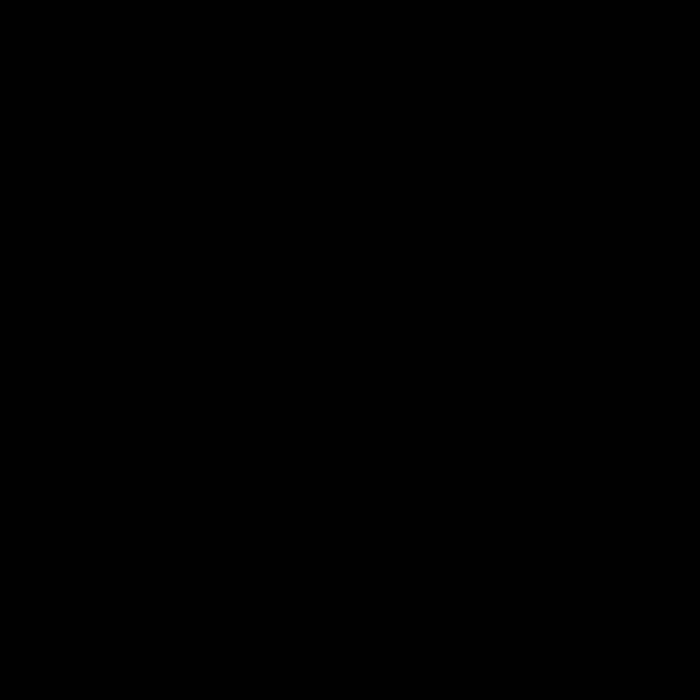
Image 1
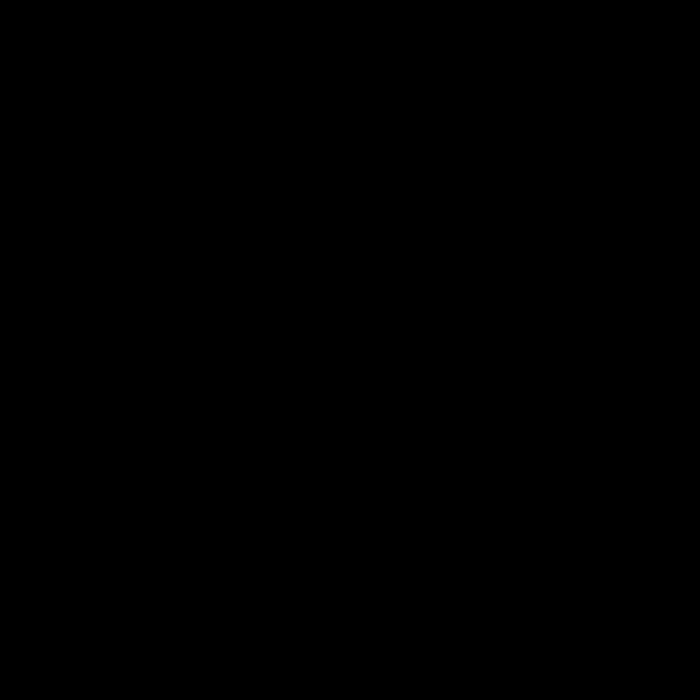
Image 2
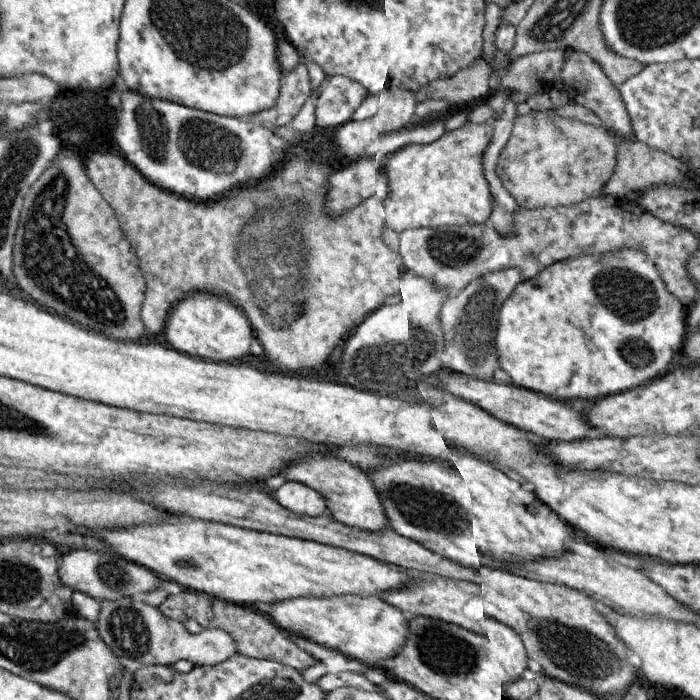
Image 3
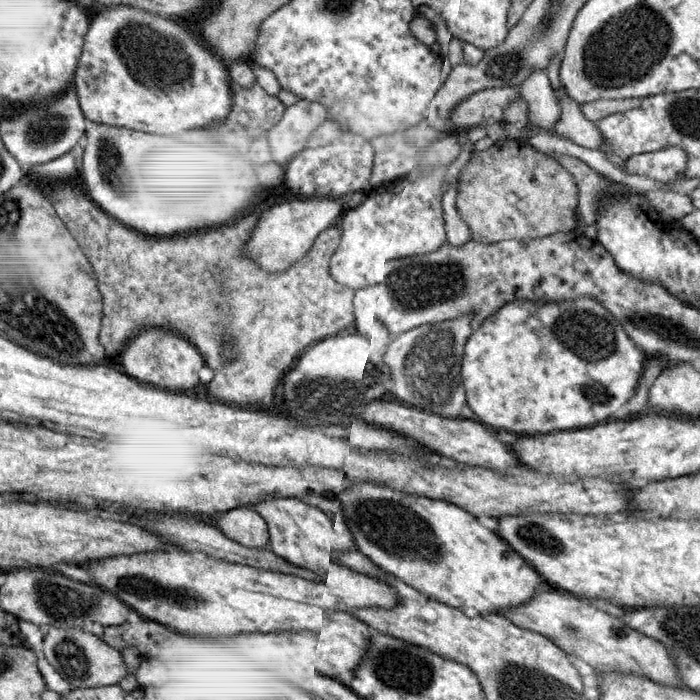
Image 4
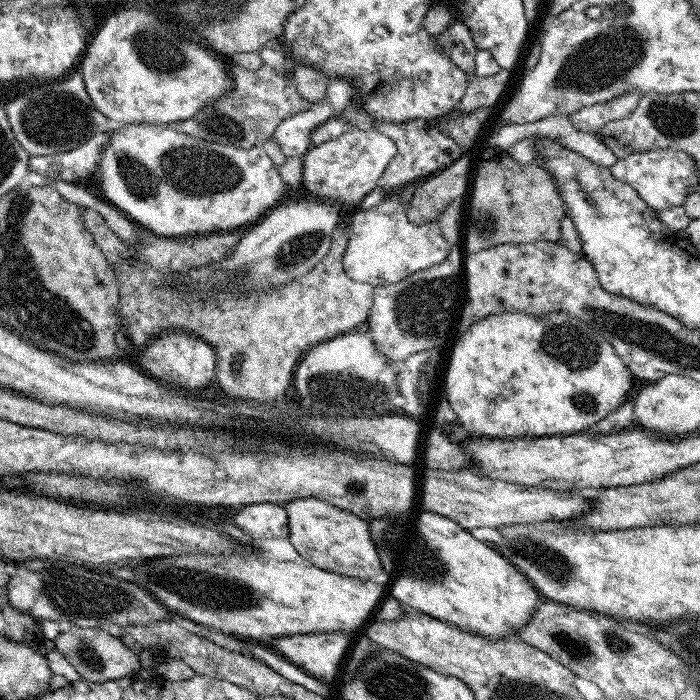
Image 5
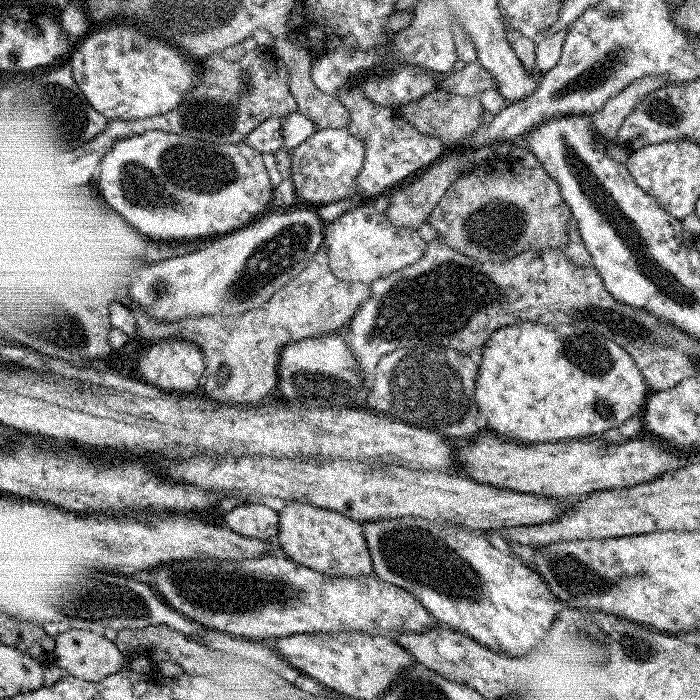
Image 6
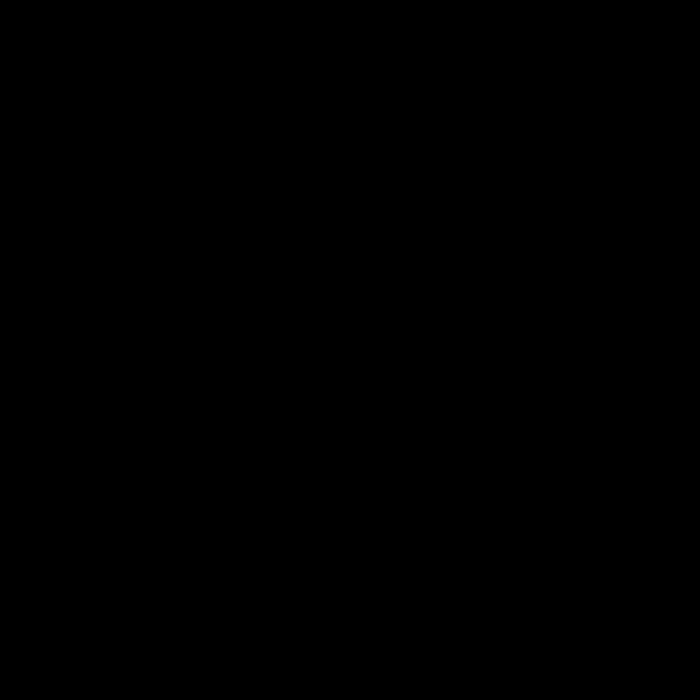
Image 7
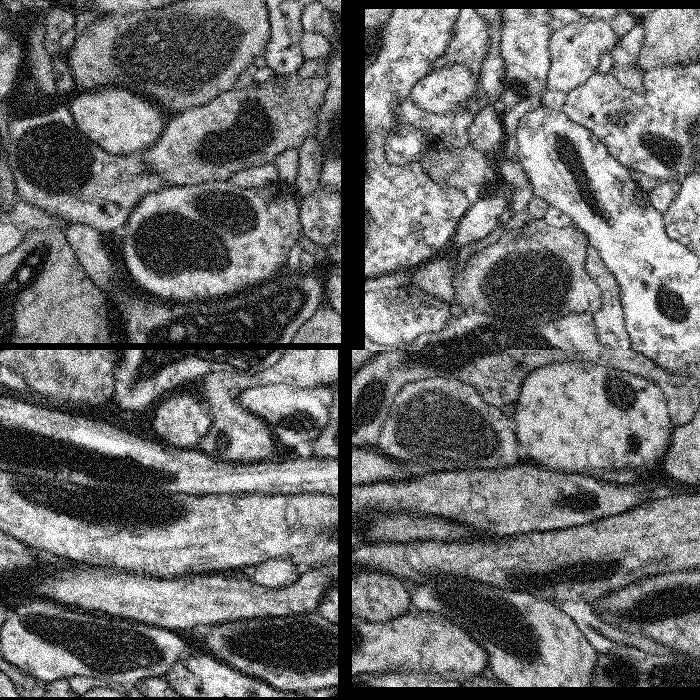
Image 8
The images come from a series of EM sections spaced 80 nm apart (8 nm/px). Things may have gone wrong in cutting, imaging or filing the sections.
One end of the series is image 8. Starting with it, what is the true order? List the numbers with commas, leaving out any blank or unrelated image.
8, 6, 5, 4, 3

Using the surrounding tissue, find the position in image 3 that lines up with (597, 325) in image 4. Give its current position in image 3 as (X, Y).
(638, 287)

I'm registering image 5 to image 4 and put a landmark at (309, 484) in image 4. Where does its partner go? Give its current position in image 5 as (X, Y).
(327, 477)

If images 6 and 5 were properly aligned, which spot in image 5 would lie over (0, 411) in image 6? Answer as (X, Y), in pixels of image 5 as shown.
(7, 413)

